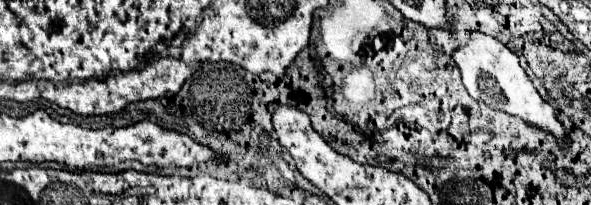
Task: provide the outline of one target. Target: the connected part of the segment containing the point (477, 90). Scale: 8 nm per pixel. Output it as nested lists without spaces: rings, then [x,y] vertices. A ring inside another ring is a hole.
[[[471,32],[467,46],[453,52],[453,60],[459,66],[463,84],[465,84],[465,88],[473,100],[483,102],[493,110],[501,110],[501,112],[507,112],[511,116],[519,116],[529,126],[549,132],[557,140],[559,148],[569,146],[567,130],[557,120],[553,106],[539,96],[539,92],[531,84],[529,76],[521,68],[517,54],[511,52],[503,42],[499,42],[487,34],[481,34],[481,32]]]

